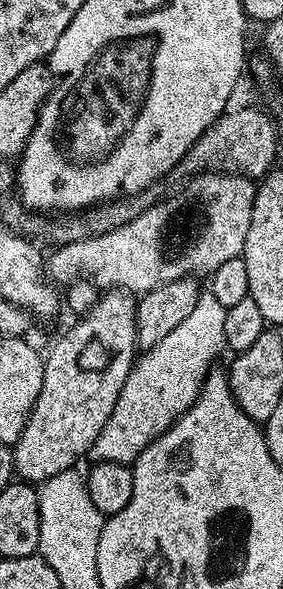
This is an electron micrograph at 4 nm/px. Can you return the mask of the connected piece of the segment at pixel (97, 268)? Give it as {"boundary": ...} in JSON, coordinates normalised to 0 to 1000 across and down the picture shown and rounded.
{"boundary":[[[717,292],[650,307],[654,314],[629,323],[615,333],[558,338],[519,357],[505,357],[505,363],[491,363],[491,370],[477,370],[463,377],[449,377],[435,384],[420,384],[389,394],[353,394],[346,401],[311,401],[290,407],[269,407],[247,414],[219,414],[191,419],[187,430],[166,435],[166,467],[191,484],[240,486],[290,472],[311,472],[329,477],[336,487],[350,492],[438,492],[459,499],[509,499],[530,496],[534,491],[555,489],[565,482],[590,479],[618,479],[650,469],[678,469],[686,472],[721,470],[746,465],[760,458],[774,458],[774,452],[788,452],[788,445],[809,443],[813,438],[852,435],[866,426],[866,413],[873,411],[873,390],[887,384],[887,350],[901,343],[901,329],[908,328],[908,312],[883,301],[841,299],[830,292]]]}

